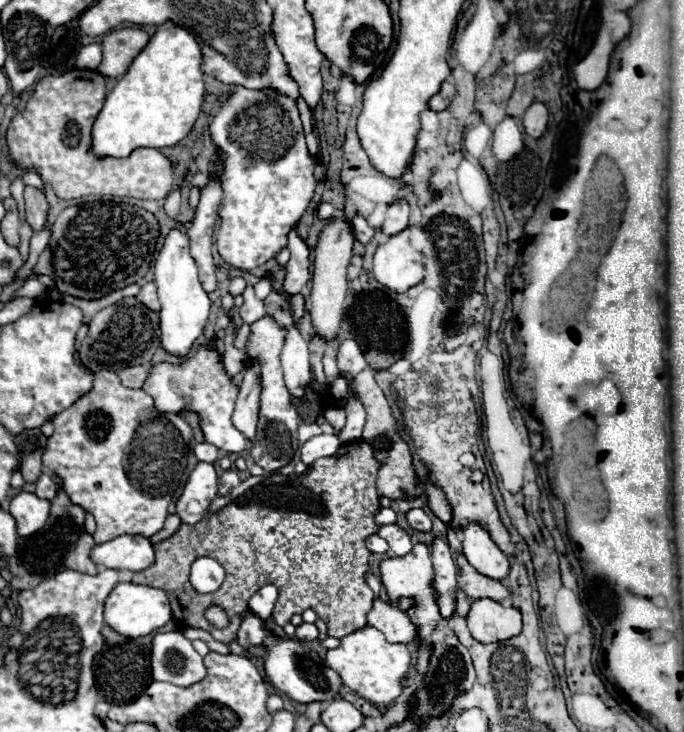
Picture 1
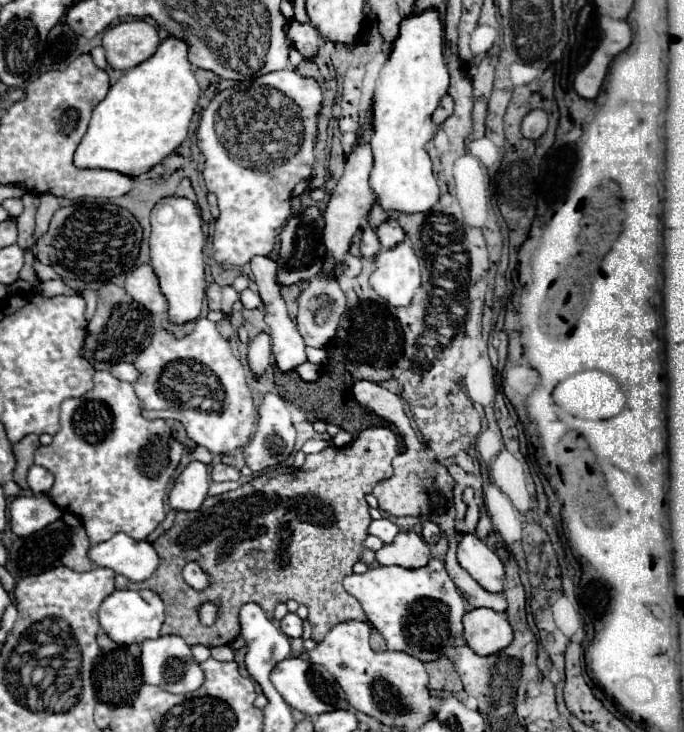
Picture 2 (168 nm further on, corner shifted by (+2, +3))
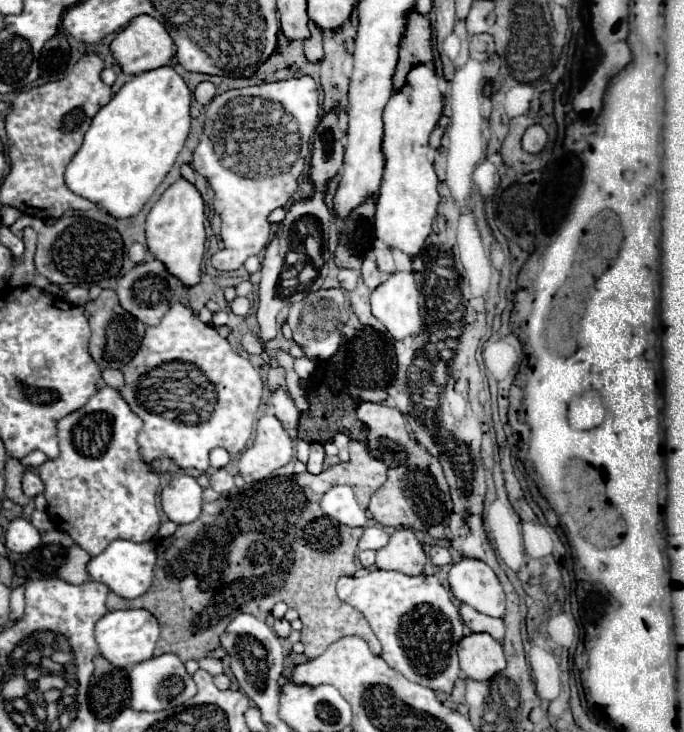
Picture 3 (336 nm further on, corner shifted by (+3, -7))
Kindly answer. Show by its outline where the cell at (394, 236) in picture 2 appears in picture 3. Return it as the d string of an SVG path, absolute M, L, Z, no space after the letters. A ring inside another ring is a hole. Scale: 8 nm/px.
M378 249L376 251L376 265L380 267L380 271L384 273L394 273L396 271L396 265L394 265L394 257L392 257L392 249Z

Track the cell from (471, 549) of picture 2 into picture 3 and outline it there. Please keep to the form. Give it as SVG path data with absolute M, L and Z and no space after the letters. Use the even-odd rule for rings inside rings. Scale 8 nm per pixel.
M462 559L448 571L448 583L460 603L488 617L504 617L504 591L494 571L476 559Z

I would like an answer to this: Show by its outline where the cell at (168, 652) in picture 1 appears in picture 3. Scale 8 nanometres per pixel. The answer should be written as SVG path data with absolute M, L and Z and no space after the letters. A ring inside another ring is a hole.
M160 655L152 657L144 663L138 663L130 669L128 673L130 679L130 707L134 711L164 711L164 709L174 709L192 695L196 695L196 685L192 677L186 673L184 663L176 655Z

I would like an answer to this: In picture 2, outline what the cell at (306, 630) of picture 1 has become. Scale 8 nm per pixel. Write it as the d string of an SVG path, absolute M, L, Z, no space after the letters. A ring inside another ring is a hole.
M287 613L281 621L281 631L287 637L301 637L303 635L303 621L295 613Z

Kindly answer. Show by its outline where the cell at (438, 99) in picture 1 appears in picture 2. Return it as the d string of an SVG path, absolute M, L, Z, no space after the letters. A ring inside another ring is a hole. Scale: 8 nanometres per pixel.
M447 93L447 95L441 97L441 103L439 103L439 107L435 109L435 113L433 113L433 123L435 123L435 125L441 125L451 113L453 113L453 97Z

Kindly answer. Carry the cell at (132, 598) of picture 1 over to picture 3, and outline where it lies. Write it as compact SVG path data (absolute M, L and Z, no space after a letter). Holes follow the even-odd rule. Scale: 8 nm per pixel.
M128 609L128 611L114 611L106 613L98 623L96 623L96 643L100 647L100 655L112 663L116 669L126 669L130 665L142 663L152 657L154 645L158 641L160 627L154 619L152 613L144 609Z

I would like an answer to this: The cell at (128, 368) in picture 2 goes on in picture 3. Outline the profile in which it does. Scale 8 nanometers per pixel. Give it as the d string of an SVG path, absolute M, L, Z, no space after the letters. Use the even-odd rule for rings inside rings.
M102 369L102 379L108 387L114 387L114 389L120 389L124 385L122 371L116 371L116 369Z

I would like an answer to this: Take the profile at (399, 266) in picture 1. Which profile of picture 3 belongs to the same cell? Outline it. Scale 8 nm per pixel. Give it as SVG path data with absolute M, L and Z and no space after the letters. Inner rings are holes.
M398 271L372 291L372 315L394 339L416 337L422 331L421 295L414 275Z

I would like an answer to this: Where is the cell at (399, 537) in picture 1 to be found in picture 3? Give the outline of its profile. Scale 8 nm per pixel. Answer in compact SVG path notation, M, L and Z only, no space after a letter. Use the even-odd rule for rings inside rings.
M366 527L360 541L358 541L358 549L380 549L388 543L388 533L382 527Z

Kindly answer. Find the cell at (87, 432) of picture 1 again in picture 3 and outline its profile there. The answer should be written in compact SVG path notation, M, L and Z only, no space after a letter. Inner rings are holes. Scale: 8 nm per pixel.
M104 387L100 389L82 409L74 411L72 415L66 415L64 419L60 419L58 423L58 443L60 443L60 455L56 461L46 461L44 465L38 467L38 475L40 479L44 481L44 497L48 501L48 517L50 521L54 523L56 529L60 531L66 531L84 551L88 551L92 557L94 555L100 555L108 543L116 541L116 539L126 539L126 541L134 541L134 543L142 543L142 541L150 541L156 537L158 533L158 527L160 527L160 517L158 517L158 509L156 509L156 491L158 491L158 485L160 485L160 477L156 473L150 471L150 465L144 463L140 459L140 453L138 453L138 443L136 443L136 437L138 437L138 431L142 427L142 421L136 413L132 413L132 409L128 407L128 403L124 403L124 399L120 399L120 393L112 387Z

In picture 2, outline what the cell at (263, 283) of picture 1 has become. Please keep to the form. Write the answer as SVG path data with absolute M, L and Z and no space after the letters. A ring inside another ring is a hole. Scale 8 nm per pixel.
M245 289L241 293L241 301L243 301L245 309L257 309L257 307L261 307L261 297L255 291L251 291L251 289Z

